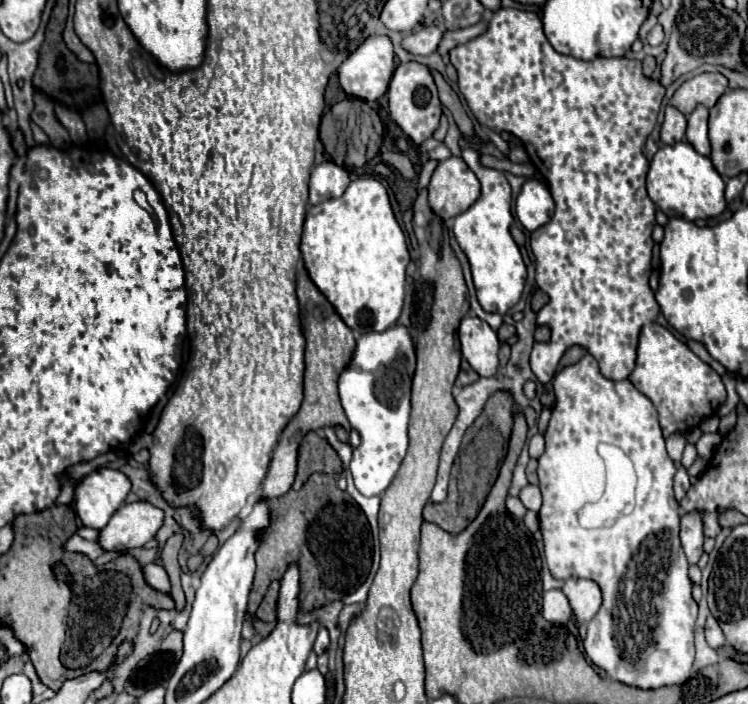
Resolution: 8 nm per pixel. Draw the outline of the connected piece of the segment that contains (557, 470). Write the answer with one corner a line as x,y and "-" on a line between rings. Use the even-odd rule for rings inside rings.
585,354
577,364
571,364
567,368
563,368
555,378
553,378
553,386
555,386
555,396
557,396
557,402
555,402
555,408
553,408
553,416
551,416
551,422
549,422
549,428
545,432
545,454
539,458
539,488
541,488
541,494
543,494
543,508
539,512
541,516
541,534
543,534
543,542
545,542
545,556
547,556
547,564
549,564
549,570
555,578
559,580
567,580
567,578
589,578
589,580
595,580
601,590
603,590
603,604
597,612
597,616
587,624
587,636
583,640
583,646
585,646
585,654
587,658
597,664
599,668
603,668
609,678
613,680
619,680
623,684
629,684
629,686
637,686
637,688
661,688
661,686
671,686
671,684
683,684
689,676
691,676
691,666
693,666
693,656
695,656
695,646
693,646
693,626
695,626
695,618
697,618
697,604
691,596
691,582
689,582
689,576
687,576
687,558
683,556
683,550
681,550
681,544
679,544
679,504
675,500
675,494
673,494
673,474
675,474
675,464
673,460
667,456
667,450
665,450
665,440
663,440
663,434
661,434
661,428
659,428
659,422
657,422
657,410
655,406
651,404
651,400
647,396
643,396
629,380
609,380
605,378
601,372
599,372
599,364
597,360
591,356
591,354
-
605,442
605,444
613,444
617,448
621,448
629,460
633,462
633,468
635,468
635,476
637,476
637,482
635,482
635,508
631,508
631,512
627,512
627,516
619,516
619,520
615,520
615,524
603,524
603,528
591,528
591,524
587,524
587,520
583,520
583,504
587,504
587,488
591,488
591,468
597,468
601,466
601,456
597,452
597,446
-
647,548
647,566
639,566
639,564
633,564
635,558
641,558
641,550

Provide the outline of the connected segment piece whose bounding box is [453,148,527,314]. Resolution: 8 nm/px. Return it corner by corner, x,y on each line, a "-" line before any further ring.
467,148
463,150
461,158
467,162
467,166
477,174
481,182
481,196
479,200
459,216
455,216
453,234
461,246
461,250
467,254
473,282
477,290
477,300
485,312
497,312
505,314
509,308
513,308
523,292
525,280
527,280
527,268
523,264
521,252
511,238
509,226
513,224
511,214
511,186
503,172
493,168
479,166
479,156
475,150

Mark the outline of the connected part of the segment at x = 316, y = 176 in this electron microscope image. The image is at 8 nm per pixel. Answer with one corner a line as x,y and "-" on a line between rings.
331,160
315,166
309,180
309,204
321,204
331,198
339,198
349,186
349,174
345,168

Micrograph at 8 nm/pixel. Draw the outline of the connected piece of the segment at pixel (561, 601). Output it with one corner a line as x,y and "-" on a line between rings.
553,588
543,594
543,616
545,620
555,624
567,624
567,620
571,618
571,606
563,590

